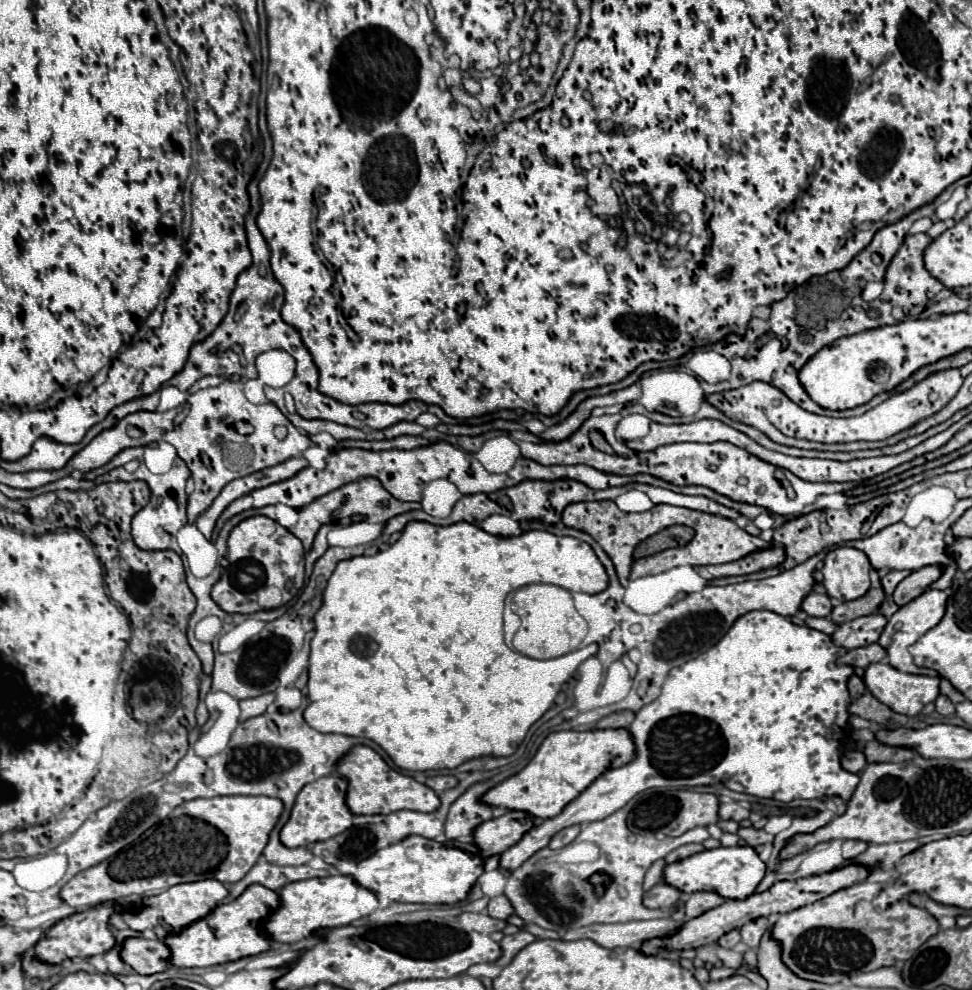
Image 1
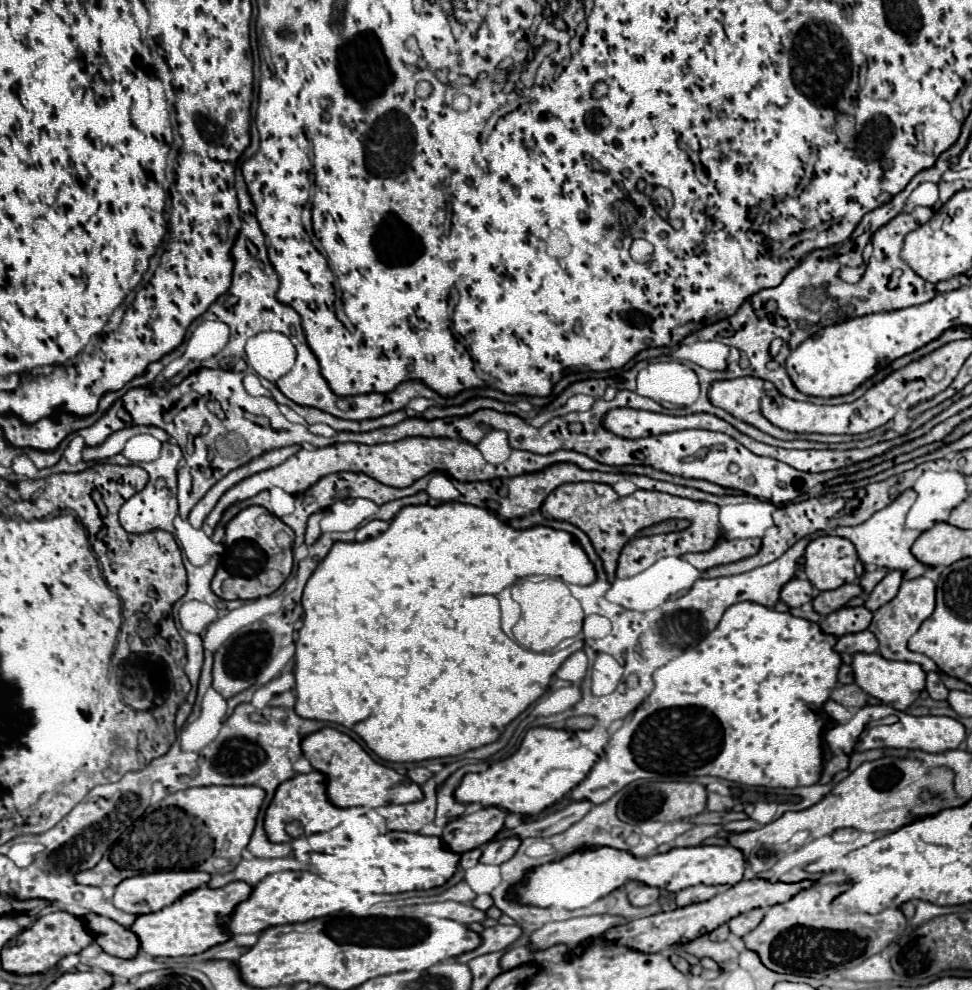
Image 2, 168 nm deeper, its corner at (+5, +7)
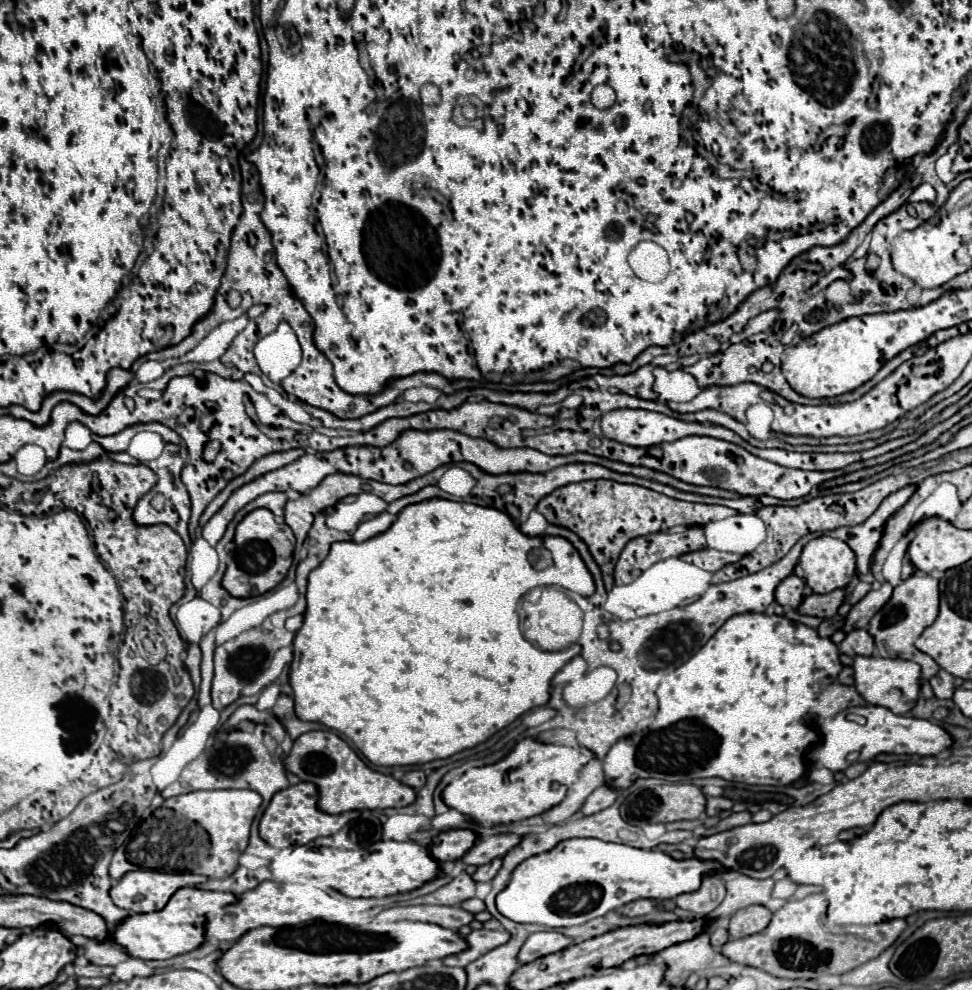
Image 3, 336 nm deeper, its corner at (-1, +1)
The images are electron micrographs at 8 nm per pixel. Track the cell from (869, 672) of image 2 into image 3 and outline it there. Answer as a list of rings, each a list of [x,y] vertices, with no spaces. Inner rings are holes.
[[[854,656],[854,686],[860,696],[874,706],[884,706],[894,714],[908,714],[920,692],[920,666],[902,658]]]

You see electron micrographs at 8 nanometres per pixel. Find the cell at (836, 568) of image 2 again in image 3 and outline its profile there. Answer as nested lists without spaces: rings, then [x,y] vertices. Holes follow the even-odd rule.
[[[832,536],[810,540],[800,554],[804,580],[816,594],[844,588],[856,574],[856,558],[850,546]]]

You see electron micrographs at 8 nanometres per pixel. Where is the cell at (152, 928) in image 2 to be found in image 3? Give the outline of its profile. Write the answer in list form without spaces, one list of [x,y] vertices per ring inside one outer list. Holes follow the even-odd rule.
[[[180,888],[172,894],[162,910],[148,914],[130,914],[116,924],[110,940],[122,946],[128,956],[140,960],[166,960],[178,954],[186,954],[204,942],[204,922],[206,912],[232,904],[236,900],[230,892],[206,892],[200,888]]]

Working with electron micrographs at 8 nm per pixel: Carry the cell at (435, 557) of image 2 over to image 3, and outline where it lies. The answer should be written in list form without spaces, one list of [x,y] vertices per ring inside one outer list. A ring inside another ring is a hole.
[[[432,498],[432,500],[424,500],[424,502],[418,502],[418,504],[408,504],[398,516],[396,520],[392,522],[392,526],[366,540],[366,542],[334,542],[328,556],[320,562],[320,566],[316,566],[310,576],[308,576],[308,588],[306,588],[306,612],[304,612],[304,622],[300,626],[300,630],[296,632],[294,636],[294,658],[292,658],[292,664],[290,664],[290,686],[294,690],[294,708],[296,708],[296,716],[300,720],[308,720],[308,722],[320,722],[332,730],[338,730],[342,734],[346,734],[354,744],[356,748],[376,766],[416,766],[416,764],[424,764],[424,762],[430,762],[430,760],[438,760],[438,758],[448,758],[464,748],[472,748],[480,742],[484,742],[486,738],[490,738],[492,734],[496,734],[498,730],[502,730],[504,726],[508,726],[510,722],[514,722],[518,716],[522,716],[524,712],[532,710],[532,708],[538,708],[538,706],[546,706],[548,698],[550,698],[550,680],[554,678],[554,674],[568,662],[572,660],[574,656],[580,654],[580,646],[578,644],[572,644],[570,648],[566,650],[558,650],[558,652],[546,652],[546,650],[540,650],[538,646],[534,646],[532,642],[528,642],[524,638],[524,634],[520,632],[520,618],[518,618],[518,612],[516,612],[516,606],[518,602],[522,600],[524,594],[528,594],[532,588],[536,586],[560,586],[560,588],[566,588],[566,590],[572,590],[580,596],[592,596],[594,594],[594,580],[592,576],[588,574],[588,568],[584,566],[584,562],[580,562],[580,554],[576,554],[576,548],[566,540],[566,538],[560,538],[560,536],[526,536],[518,530],[518,526],[510,520],[510,516],[506,516],[504,512],[496,510],[496,508],[484,508],[484,506],[476,506],[476,504],[468,504],[468,502],[454,502],[454,500],[446,500],[446,498]]]

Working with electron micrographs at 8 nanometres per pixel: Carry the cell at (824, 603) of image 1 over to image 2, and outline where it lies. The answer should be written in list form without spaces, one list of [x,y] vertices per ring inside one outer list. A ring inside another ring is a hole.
[[[790,580],[790,584],[786,584],[786,588],[782,588],[780,598],[790,606],[790,608],[800,608],[808,602],[814,600],[814,588],[808,580]]]

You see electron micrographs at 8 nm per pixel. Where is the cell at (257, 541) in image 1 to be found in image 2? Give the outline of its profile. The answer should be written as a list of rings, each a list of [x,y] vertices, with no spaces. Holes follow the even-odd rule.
[[[248,506],[226,524],[224,556],[212,580],[212,592],[222,600],[256,600],[274,594],[290,576],[294,532],[262,506]]]

